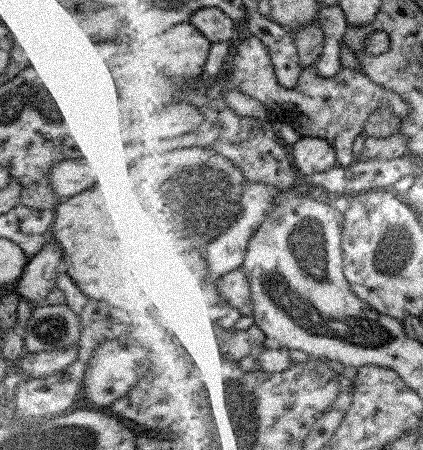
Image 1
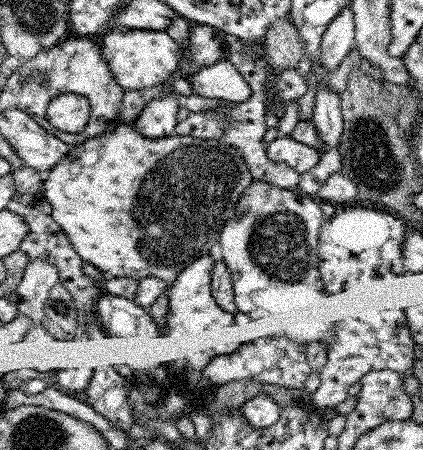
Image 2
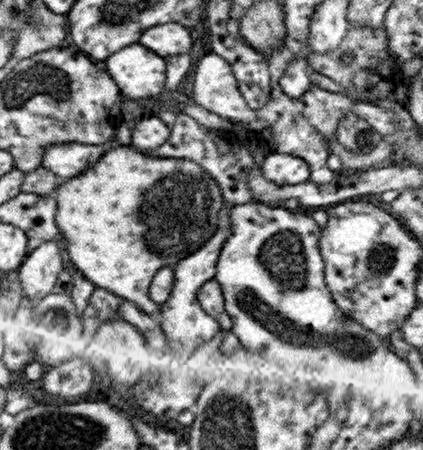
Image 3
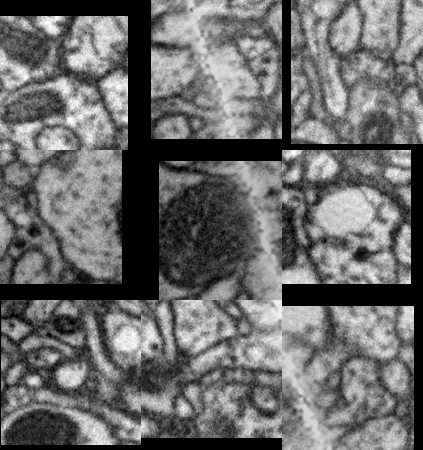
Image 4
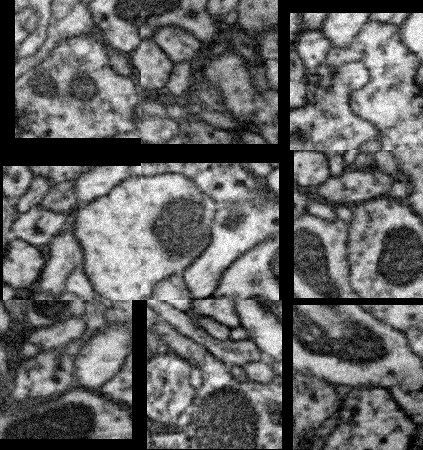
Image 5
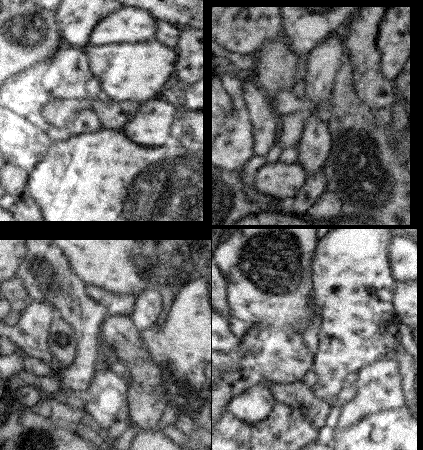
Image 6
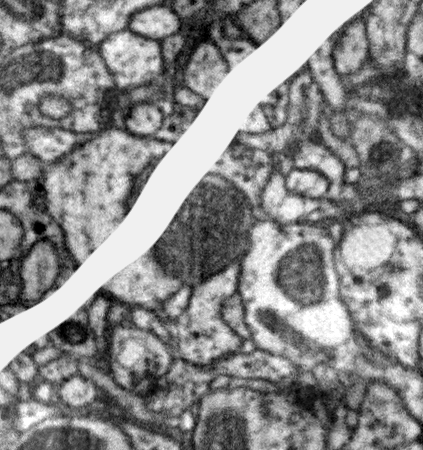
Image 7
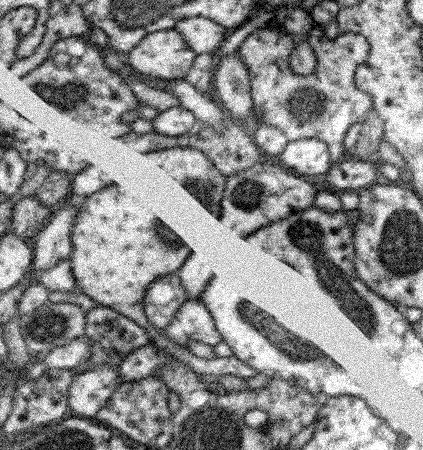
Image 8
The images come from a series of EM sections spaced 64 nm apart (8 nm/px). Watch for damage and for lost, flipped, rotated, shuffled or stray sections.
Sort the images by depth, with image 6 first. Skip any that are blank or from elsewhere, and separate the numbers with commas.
6, 2, 4, 7, 3, 1, 5, 8

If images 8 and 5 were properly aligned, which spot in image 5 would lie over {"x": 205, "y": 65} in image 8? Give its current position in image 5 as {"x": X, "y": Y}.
{"x": 184, "y": 79}

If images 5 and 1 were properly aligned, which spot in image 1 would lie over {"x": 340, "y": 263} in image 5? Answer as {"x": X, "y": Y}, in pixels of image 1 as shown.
{"x": 337, "y": 255}

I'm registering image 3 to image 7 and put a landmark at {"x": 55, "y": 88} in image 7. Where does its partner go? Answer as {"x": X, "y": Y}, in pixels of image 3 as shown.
{"x": 61, "y": 101}

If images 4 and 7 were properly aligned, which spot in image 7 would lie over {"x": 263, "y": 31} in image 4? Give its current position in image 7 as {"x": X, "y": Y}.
{"x": 242, "y": 36}

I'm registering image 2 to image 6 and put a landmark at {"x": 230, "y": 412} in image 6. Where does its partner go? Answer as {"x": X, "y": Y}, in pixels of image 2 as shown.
{"x": 239, "y": 419}

